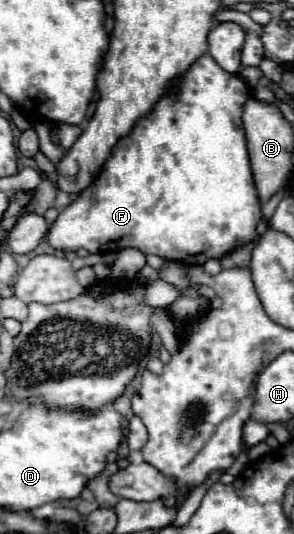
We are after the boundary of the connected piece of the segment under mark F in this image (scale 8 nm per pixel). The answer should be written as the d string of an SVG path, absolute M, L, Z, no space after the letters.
M202 55L184 75L182 83L178 83L176 97L164 97L148 117L138 121L132 133L118 141L100 177L70 207L60 211L48 229L48 245L60 251L86 249L88 253L118 253L134 247L144 255L158 255L186 265L204 265L208 259L222 259L222 255L238 245L250 243L262 211L240 119L248 95L248 87L240 75L226 73L210 55Z

